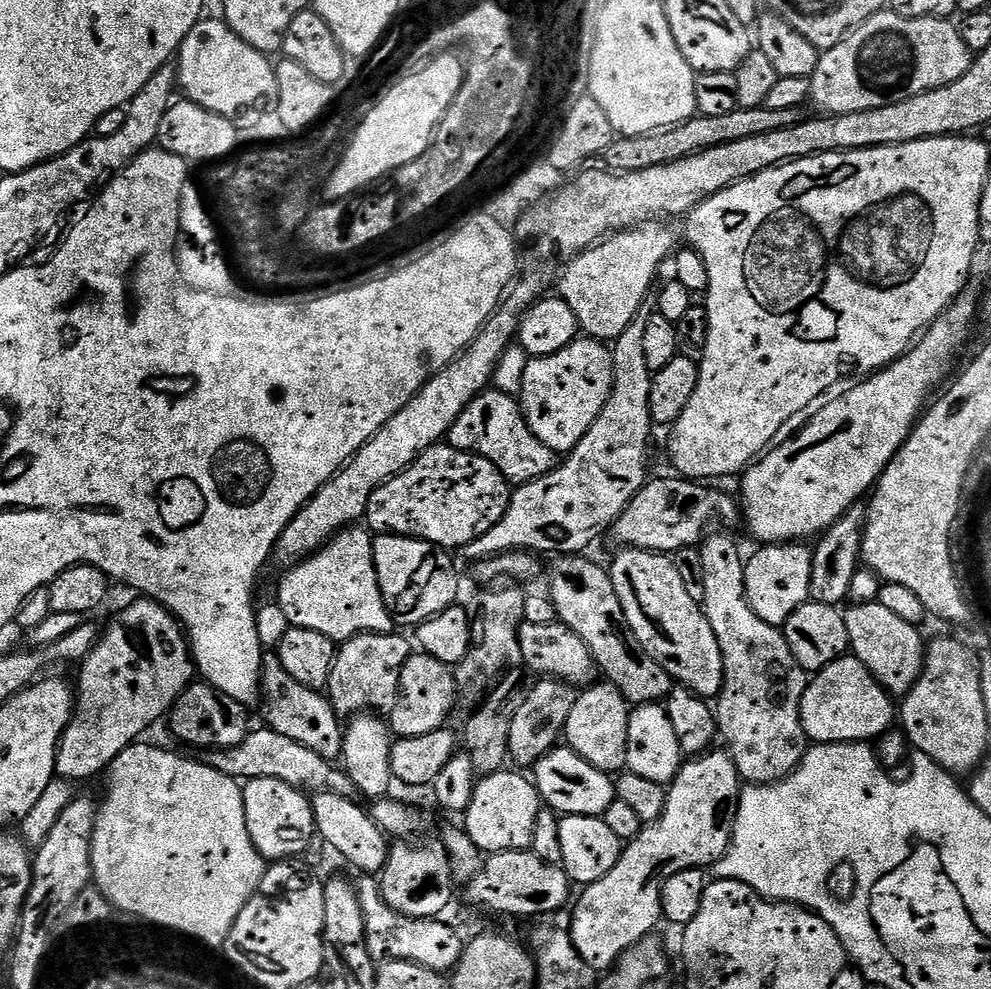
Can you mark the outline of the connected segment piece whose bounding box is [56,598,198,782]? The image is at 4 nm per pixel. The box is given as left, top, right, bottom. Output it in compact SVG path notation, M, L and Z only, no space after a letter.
M136 598L129 608L124 608L112 621L108 624L108 629L99 633L98 639L91 652L88 653L86 659L79 665L80 671L80 688L74 692L74 711L72 720L68 723L68 728L64 731L64 735L60 738L60 749L56 752L56 776L63 778L69 782L77 782L76 780L88 780L91 776L96 776L100 771L103 773L113 762L114 758L118 758L118 754L122 754L122 750L126 750L132 744L137 743L141 739L140 736L147 730L151 724L156 724L165 719L168 713L172 711L172 707L176 704L176 700L182 693L186 691L188 685L197 679L198 669L195 659L192 655L190 641L186 635L185 629L181 627L175 616L164 607L163 604L156 603L155 600L147 598Z

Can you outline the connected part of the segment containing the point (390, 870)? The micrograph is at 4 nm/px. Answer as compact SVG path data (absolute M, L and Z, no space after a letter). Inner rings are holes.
M439 839L429 844L408 843L412 842L396 842L391 845L384 871L378 876L380 895L407 916L421 916L431 920L439 917L443 913L440 911L452 900L452 860L448 857L448 849Z

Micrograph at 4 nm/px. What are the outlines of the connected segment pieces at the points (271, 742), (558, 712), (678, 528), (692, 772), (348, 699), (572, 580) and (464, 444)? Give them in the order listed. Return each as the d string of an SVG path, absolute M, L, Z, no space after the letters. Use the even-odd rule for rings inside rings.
M261 726L257 732L256 729L249 731L248 736L238 746L227 750L209 751L206 762L214 770L244 782L254 778L278 778L308 794L327 790L337 792L339 796L352 798L358 792L343 767L322 758L322 754L314 754L310 746L302 746L302 742L294 742L294 738L286 738L286 734L278 734L267 726Z
M540 678L535 681L532 693L529 691L514 714L514 722L510 722L509 757L520 764L534 766L540 759L557 747L564 736L564 727L570 718L570 710L574 710L574 702L578 695L571 683L560 678Z
M679 475L664 476L661 480L649 479L641 492L628 503L621 516L612 525L611 535L616 535L616 540L620 546L630 548L641 548L647 552L663 552L665 554L675 554L683 548L694 548L704 539L706 533L713 527L712 519L721 516L724 520L737 519L738 504L724 492L715 492L712 486L705 486L703 483Z
M709 750L695 758L689 759L687 762L681 763L680 773L673 778L671 784L667 785L668 797L666 798L666 810L662 810L662 818L658 818L652 824L645 824L644 829L636 835L635 840L629 840L623 845L618 862L614 866L614 870L610 870L610 874L606 874L602 878L598 878L598 882L587 885L583 889L584 892L575 897L574 905L576 909L572 912L572 928L570 927L570 935L574 946L582 954L582 958L594 969L608 970L615 965L616 961L620 959L624 953L628 952L638 943L639 940L644 939L653 931L652 928L656 923L661 923L662 913L660 910L660 899L662 898L662 886L666 882L666 878L670 878L674 874L678 874L678 870L690 870L691 868L707 869L713 864L717 864L721 858L728 852L728 847L732 841L734 834L734 822L738 814L738 802L740 801L740 794L742 791L742 781L740 778L740 771L736 769L736 763L728 755L727 751Z
M395 631L362 632L339 645L326 689L337 716L352 718L369 710L380 710L376 708L391 710L396 705L400 696L402 666L414 652L414 644L409 637L408 641L406 637L396 635Z
M560 554L553 559L556 561L548 572L546 592L554 602L559 623L574 630L582 642L586 642L603 679L613 684L629 705L667 701L674 687L672 676L646 651L644 644L634 638L622 602L618 602L609 569L599 568L586 557L584 554Z
M495 390L481 392L462 414L458 414L458 422L450 426L446 440L451 447L489 460L512 486L537 480L558 463L557 453L530 430L519 399Z

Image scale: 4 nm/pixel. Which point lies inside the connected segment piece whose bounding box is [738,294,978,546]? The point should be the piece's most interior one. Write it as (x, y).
(798, 489)

